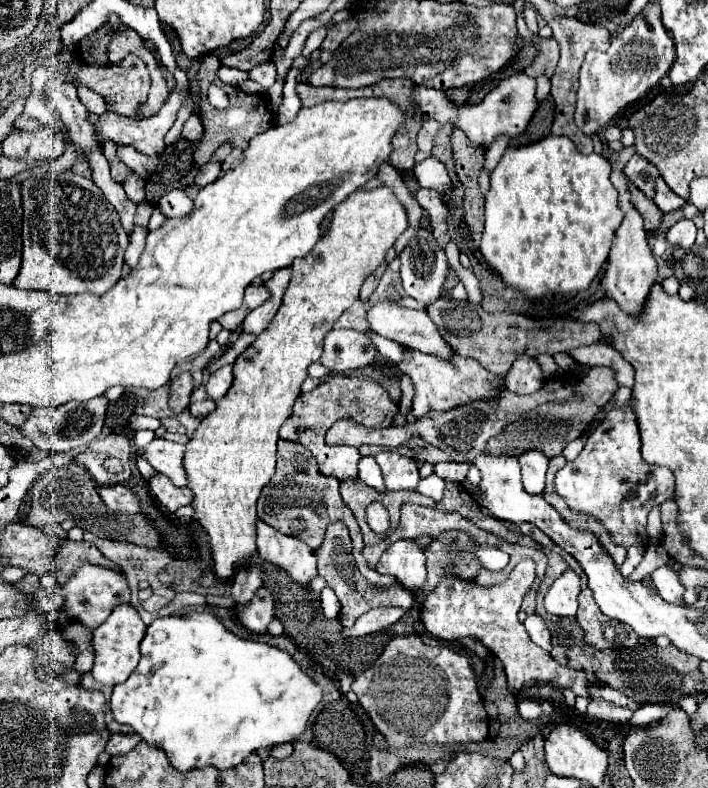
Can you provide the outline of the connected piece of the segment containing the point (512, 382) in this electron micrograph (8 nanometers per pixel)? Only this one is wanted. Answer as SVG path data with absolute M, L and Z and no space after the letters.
M517 357L517 361L513 361L507 377L505 377L505 385L509 391L523 395L523 393L535 393L537 389L541 389L541 385L545 383L543 373L537 365L537 361L533 357Z

